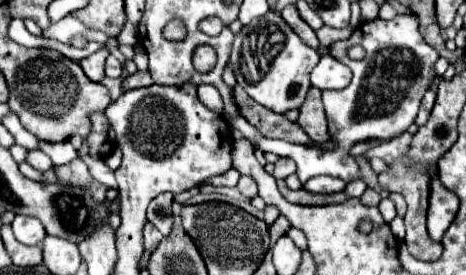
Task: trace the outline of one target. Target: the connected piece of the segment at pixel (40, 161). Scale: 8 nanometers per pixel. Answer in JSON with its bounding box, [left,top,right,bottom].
[26,149,52,171]

